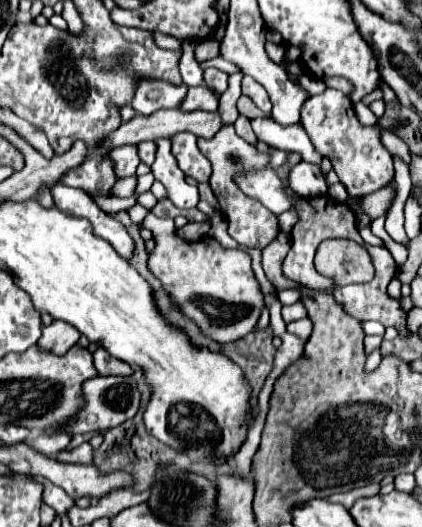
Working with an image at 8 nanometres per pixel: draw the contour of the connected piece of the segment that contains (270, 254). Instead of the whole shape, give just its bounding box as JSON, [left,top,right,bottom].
[262,226,300,286]

